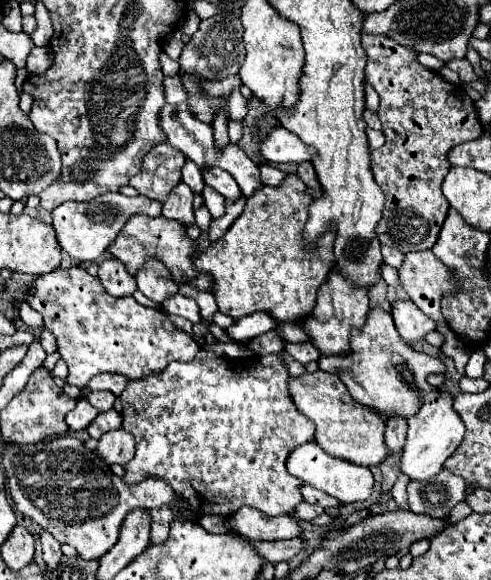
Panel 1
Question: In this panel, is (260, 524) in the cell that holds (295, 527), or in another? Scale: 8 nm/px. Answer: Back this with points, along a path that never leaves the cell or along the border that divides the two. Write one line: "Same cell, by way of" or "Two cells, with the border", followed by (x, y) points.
Same cell, by way of (284, 524)

